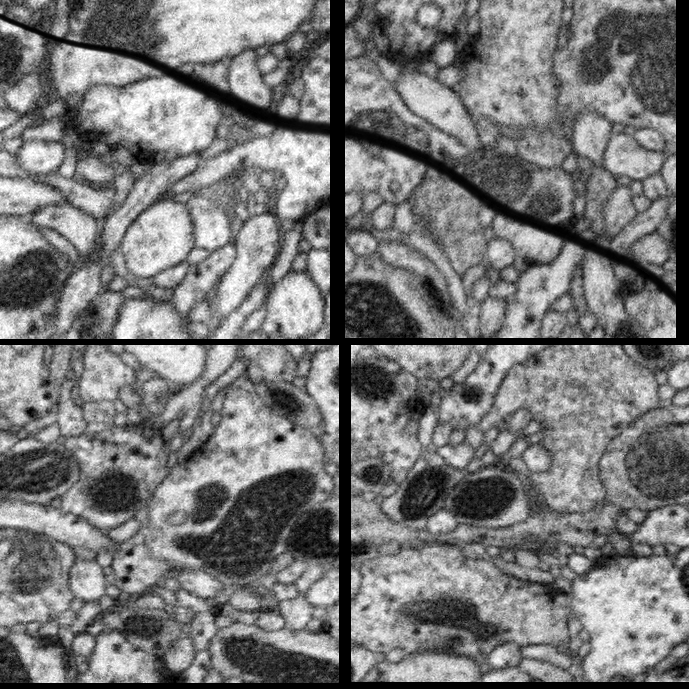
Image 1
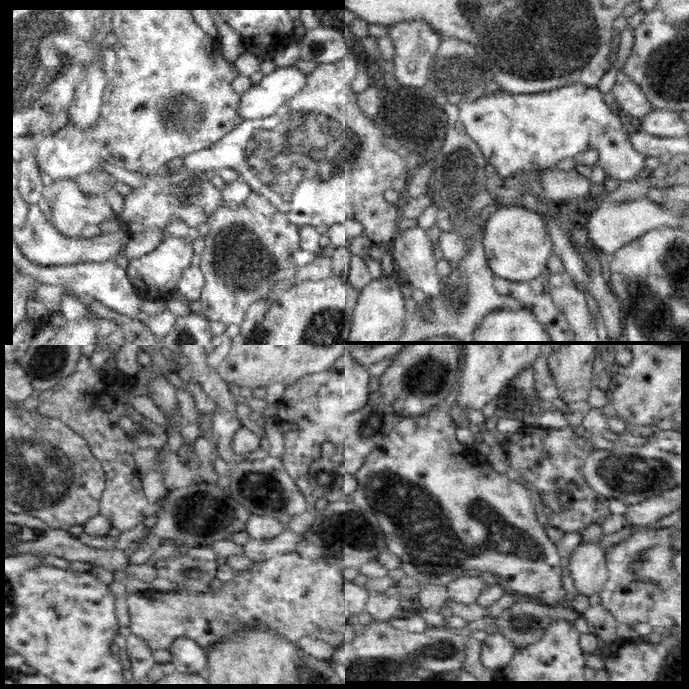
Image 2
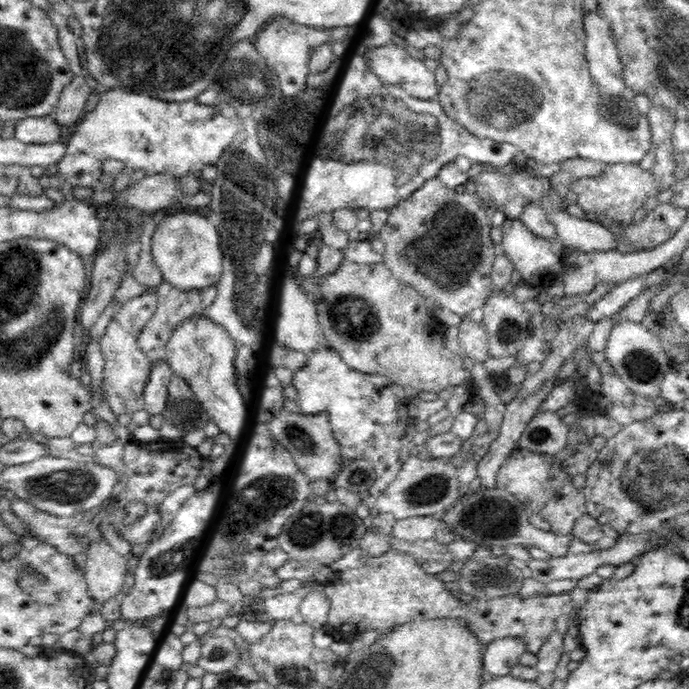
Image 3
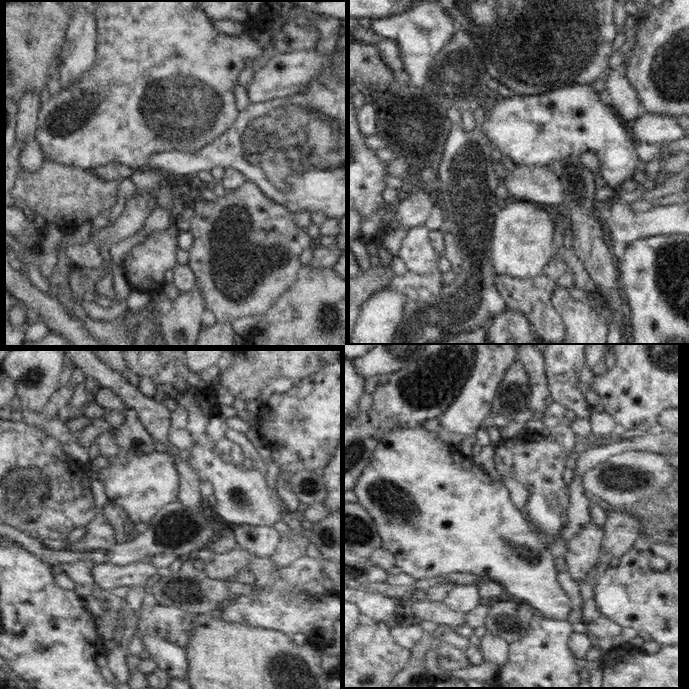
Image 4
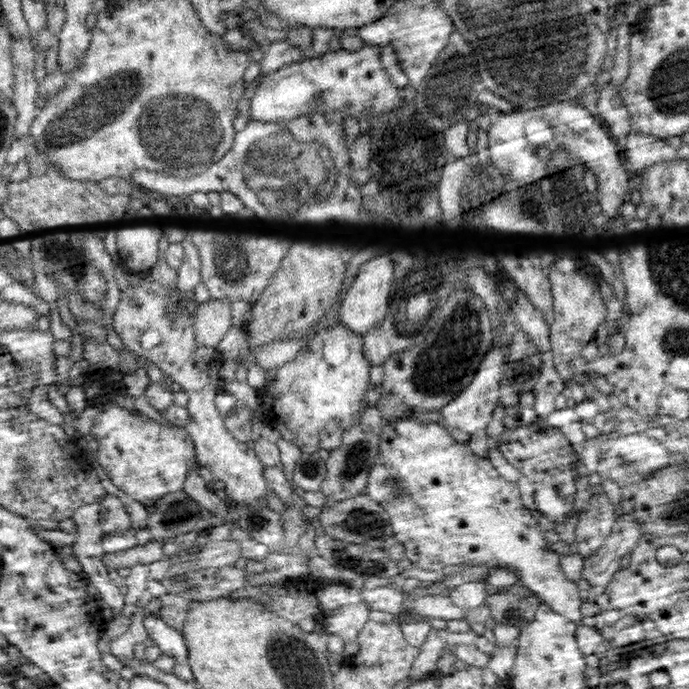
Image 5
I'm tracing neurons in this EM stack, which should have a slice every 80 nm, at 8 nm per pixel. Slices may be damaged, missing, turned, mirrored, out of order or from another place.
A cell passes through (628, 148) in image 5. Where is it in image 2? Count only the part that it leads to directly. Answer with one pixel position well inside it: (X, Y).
(665, 123)

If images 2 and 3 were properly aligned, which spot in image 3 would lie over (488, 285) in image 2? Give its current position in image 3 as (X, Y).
(220, 296)

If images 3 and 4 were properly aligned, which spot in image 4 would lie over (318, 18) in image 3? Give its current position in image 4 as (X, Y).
(390, 11)

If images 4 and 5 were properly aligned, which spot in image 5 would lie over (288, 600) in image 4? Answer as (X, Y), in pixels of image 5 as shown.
(293, 590)

